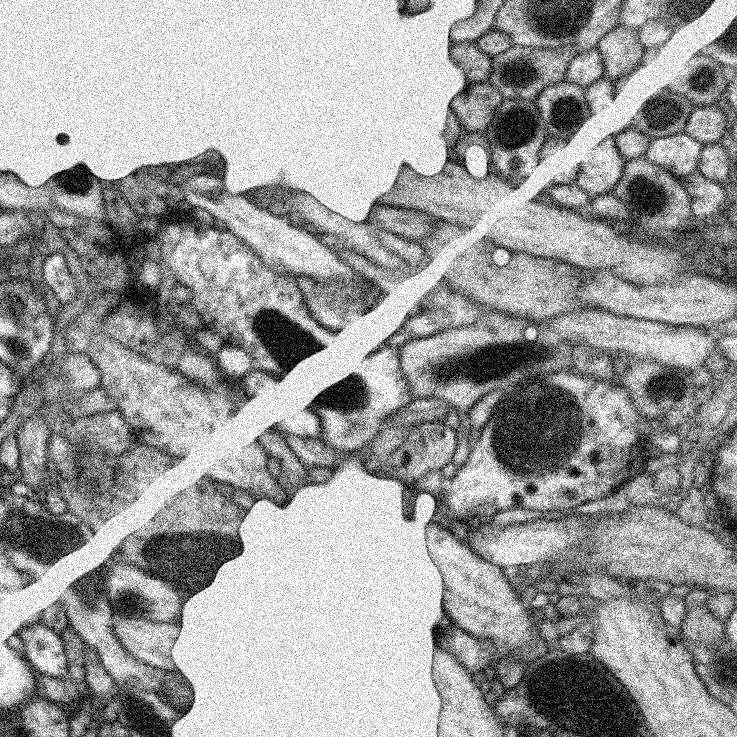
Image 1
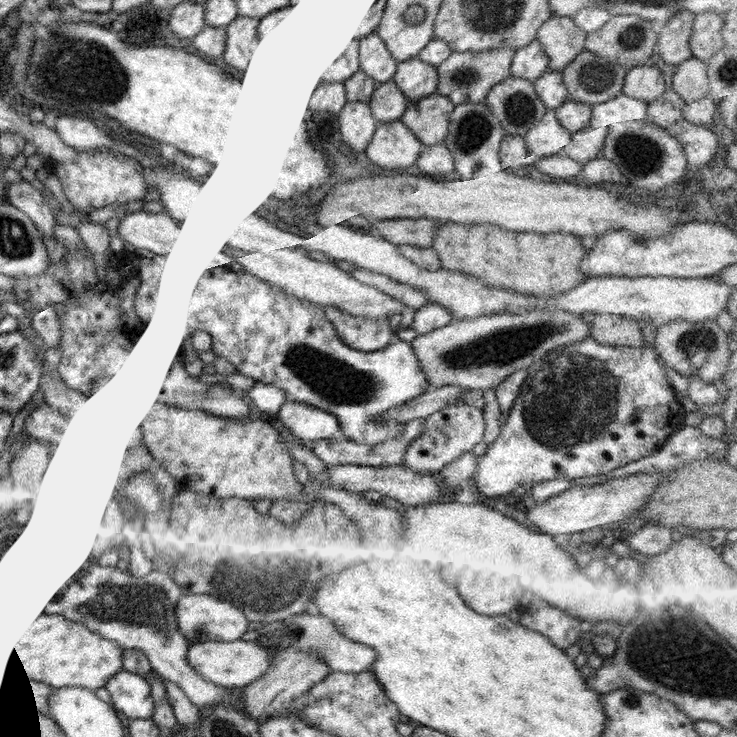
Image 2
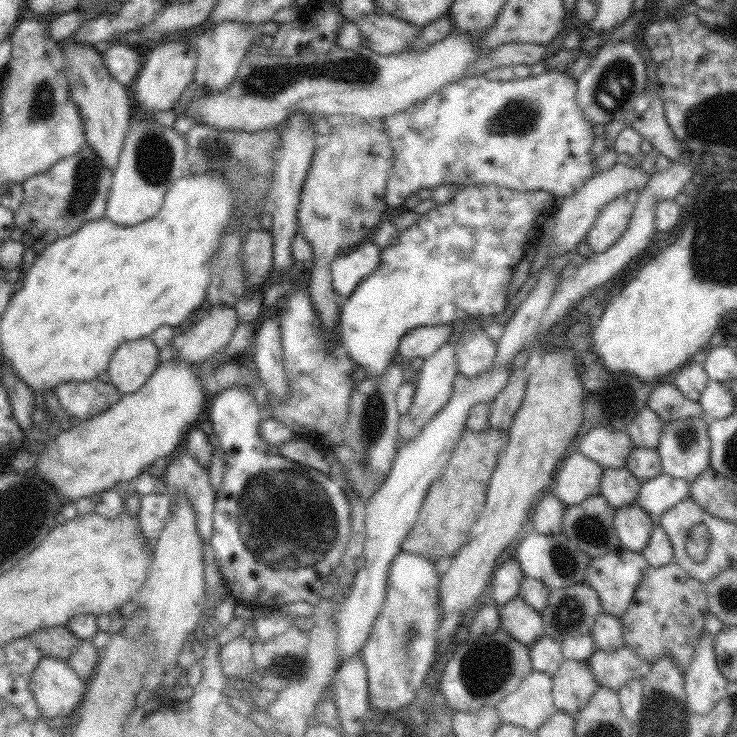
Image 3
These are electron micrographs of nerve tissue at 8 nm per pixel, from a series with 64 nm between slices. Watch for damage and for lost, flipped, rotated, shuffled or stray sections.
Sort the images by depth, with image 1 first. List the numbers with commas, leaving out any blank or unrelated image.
1, 2, 3

